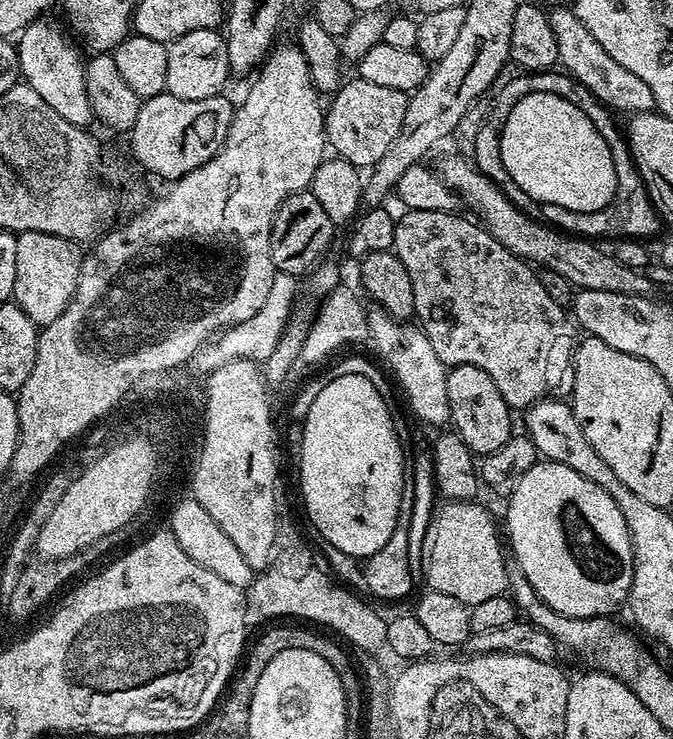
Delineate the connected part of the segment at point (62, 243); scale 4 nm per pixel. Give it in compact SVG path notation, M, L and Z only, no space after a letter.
M22 232L16 236L16 261L14 262L14 290L11 299L30 322L43 326L54 322L66 306L70 306L70 298L74 298L74 290L80 281L81 245L74 240L58 238L58 234L42 234L41 232Z

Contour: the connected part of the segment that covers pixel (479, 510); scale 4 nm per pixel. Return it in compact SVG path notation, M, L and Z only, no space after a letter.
M480 502L437 503L422 542L423 583L431 591L450 594L450 598L458 598L458 602L469 606L505 595L510 568L504 565L504 552L506 556L501 529L496 529L491 514Z

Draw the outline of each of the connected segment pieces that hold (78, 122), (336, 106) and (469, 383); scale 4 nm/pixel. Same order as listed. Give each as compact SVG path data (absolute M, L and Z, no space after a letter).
M41 18L30 22L18 36L16 53L23 83L29 84L34 94L38 94L38 98L42 98L42 102L46 102L50 110L62 114L66 122L79 128L88 128L94 117L86 94L86 60L83 55L80 57L81 45L73 39L69 29L61 21L60 25L58 21L48 19Z
M359 78L341 83L340 88L327 101L324 114L324 139L327 147L332 148L337 157L350 162L358 170L371 169L372 165L386 154L390 142L398 138L398 130L402 130L402 118L406 118L406 106L408 105L409 93L402 90L390 90L386 86L377 86L374 82L366 82Z
M465 364L449 367L446 398L450 398L452 407L451 427L477 457L483 458L498 450L498 446L506 446L506 442L514 435L513 413L502 398L502 394L498 394L498 386L494 386L494 378L490 378L486 370L478 370L478 366Z

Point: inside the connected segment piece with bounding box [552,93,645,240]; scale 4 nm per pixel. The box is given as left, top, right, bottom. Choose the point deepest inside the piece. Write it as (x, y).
(616, 220)

